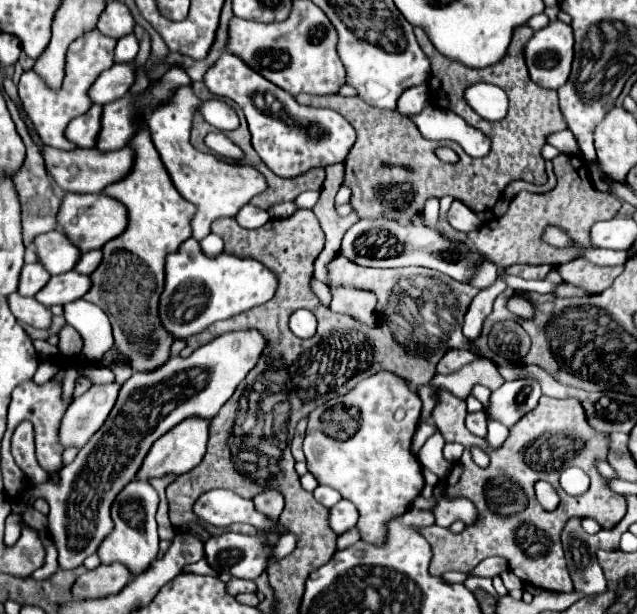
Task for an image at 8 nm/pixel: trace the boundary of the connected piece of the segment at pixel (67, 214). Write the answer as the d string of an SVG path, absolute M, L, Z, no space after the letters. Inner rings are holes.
M65 193L59 213L57 213L57 225L63 229L63 233L69 237L69 241L73 241L73 245L77 245L77 249L81 253L101 249L101 245L105 245L105 241L111 241L113 237L117 237L117 233L121 233L121 229L125 229L125 221L127 221L125 207L117 199L105 197L103 193L95 193L95 195Z

